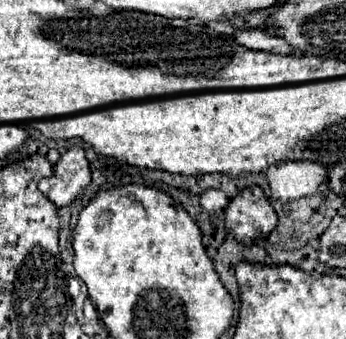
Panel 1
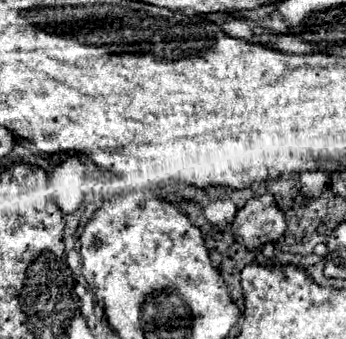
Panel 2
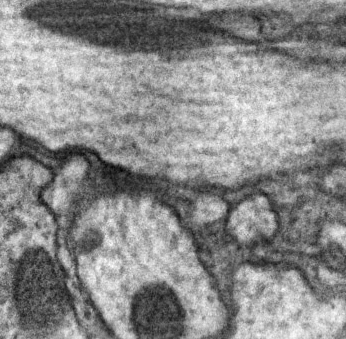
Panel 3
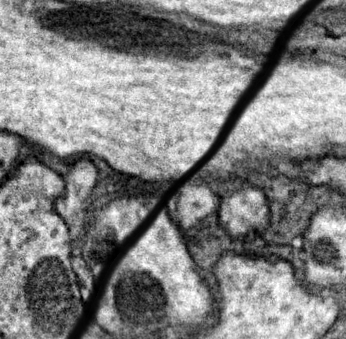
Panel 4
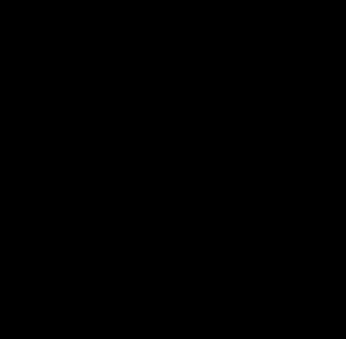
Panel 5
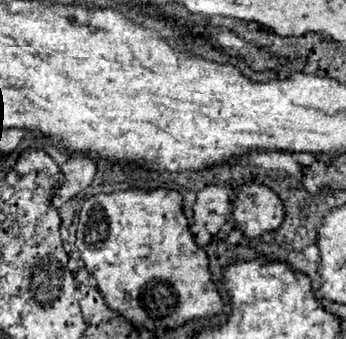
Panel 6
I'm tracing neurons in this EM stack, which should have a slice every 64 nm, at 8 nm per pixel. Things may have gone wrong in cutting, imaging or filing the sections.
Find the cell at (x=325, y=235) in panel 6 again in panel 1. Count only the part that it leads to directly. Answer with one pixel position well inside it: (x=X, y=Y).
(x=345, y=246)

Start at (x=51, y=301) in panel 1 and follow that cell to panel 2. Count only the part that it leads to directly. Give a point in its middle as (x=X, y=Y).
(x=27, y=296)

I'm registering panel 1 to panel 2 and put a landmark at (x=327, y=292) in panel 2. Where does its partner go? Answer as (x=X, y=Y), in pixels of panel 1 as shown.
(x=318, y=284)

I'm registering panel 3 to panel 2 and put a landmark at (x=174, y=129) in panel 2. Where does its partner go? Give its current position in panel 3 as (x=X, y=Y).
(x=181, y=128)

